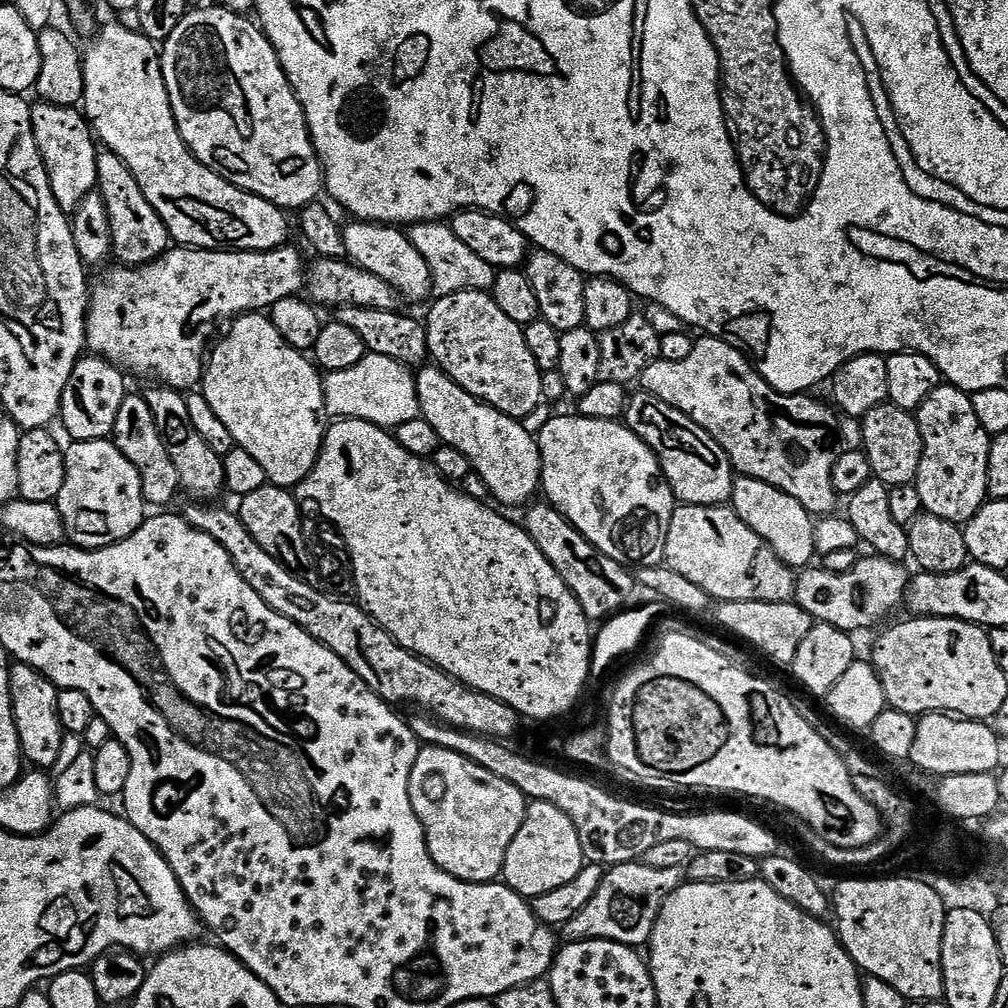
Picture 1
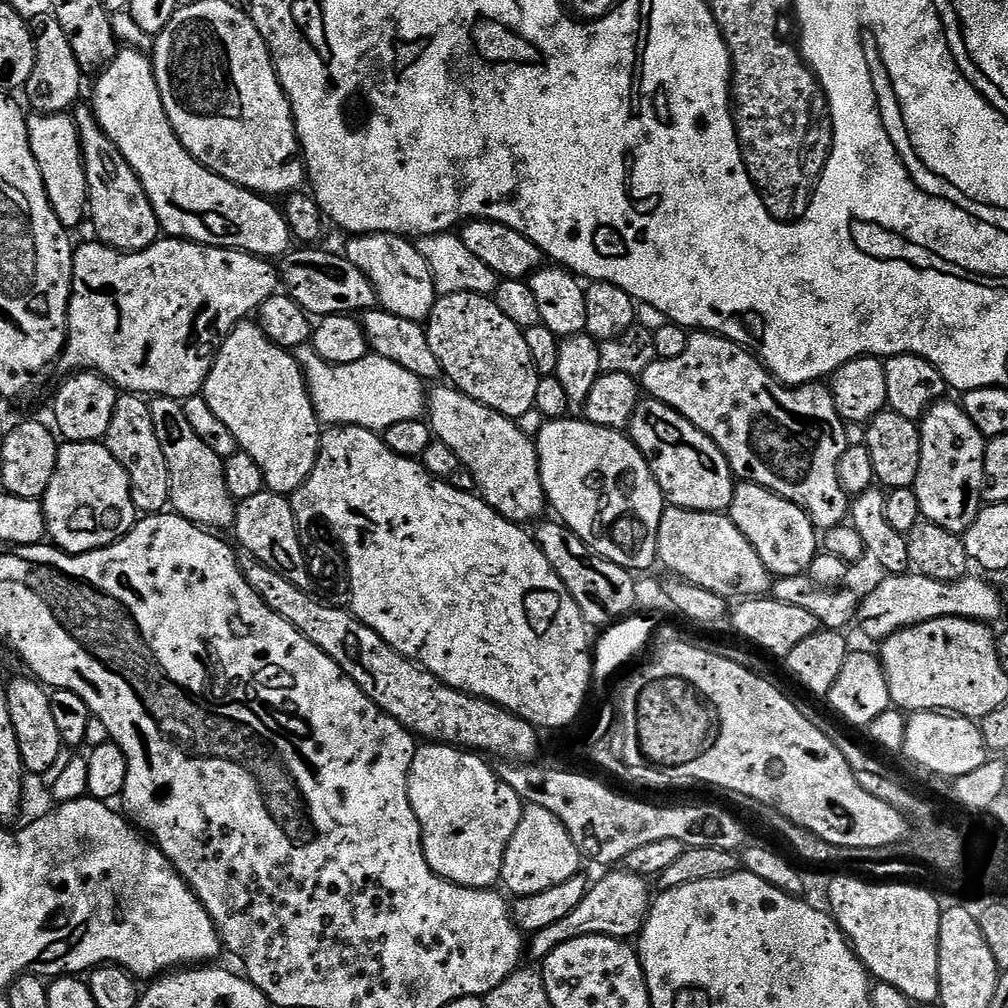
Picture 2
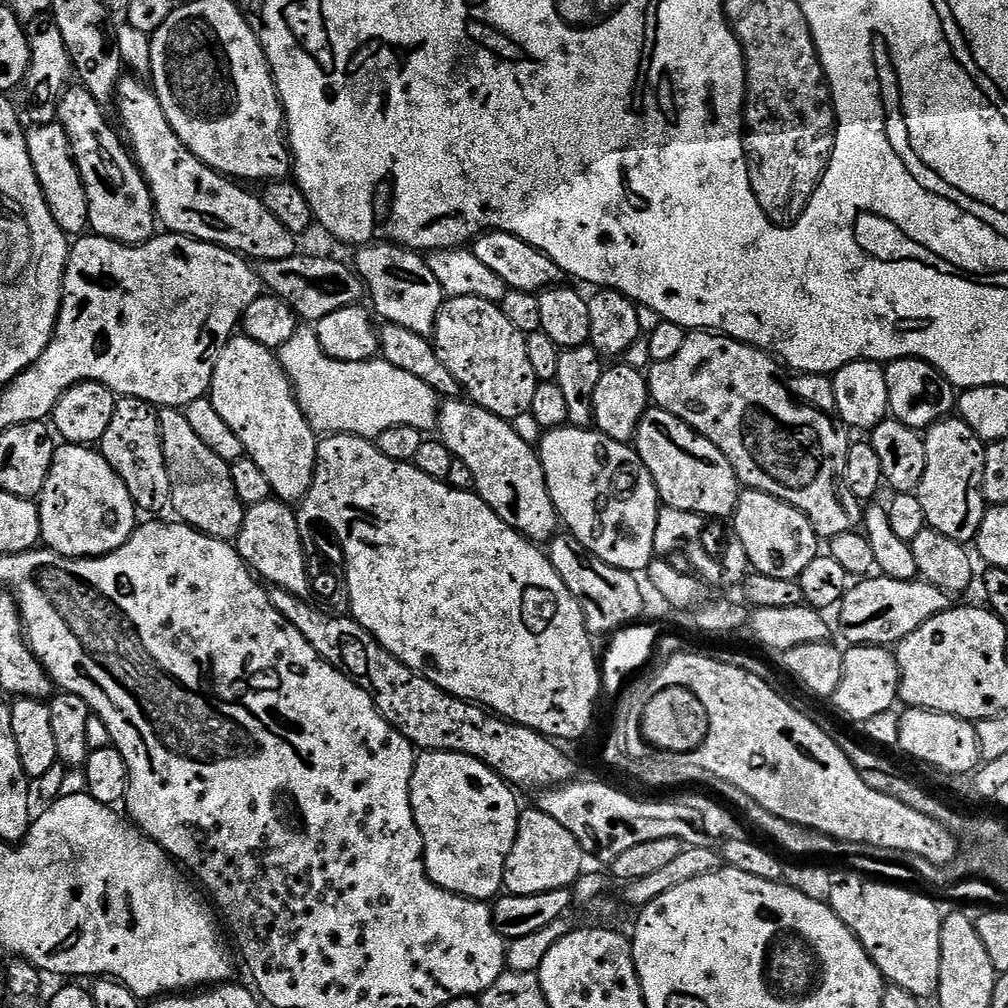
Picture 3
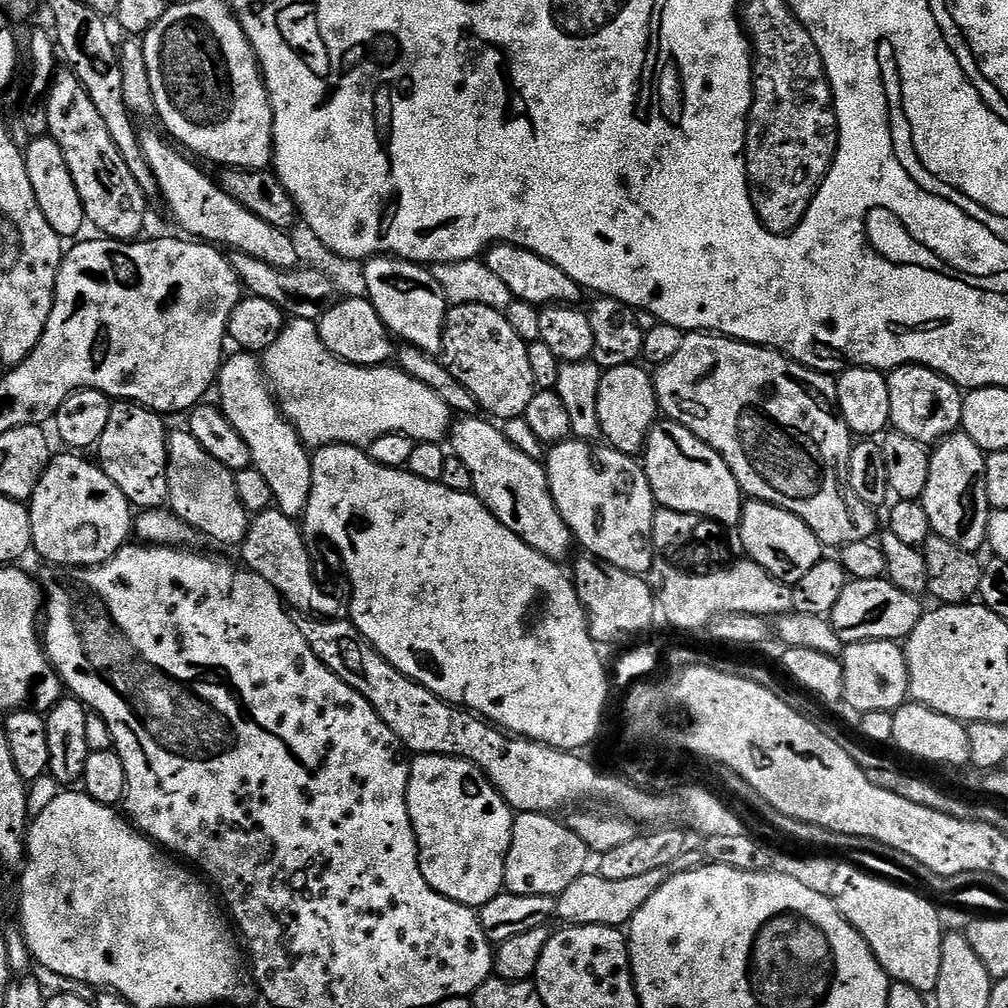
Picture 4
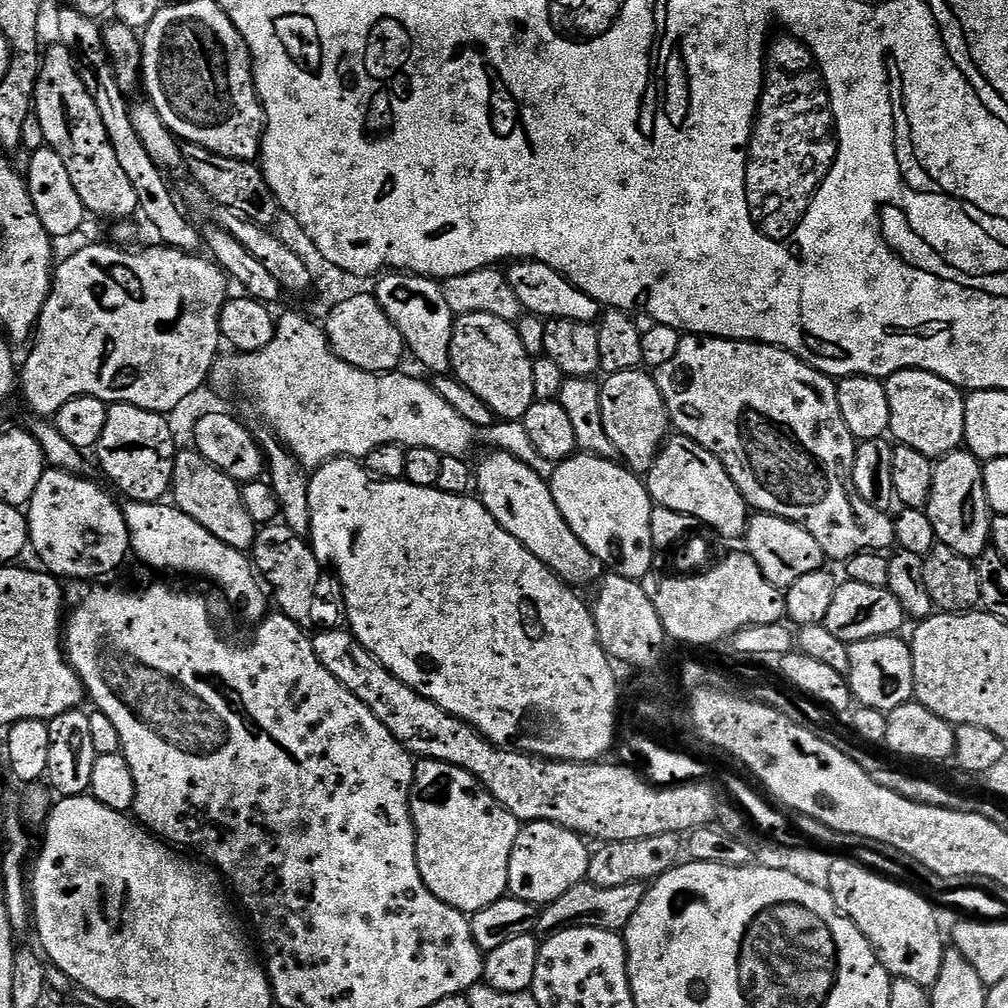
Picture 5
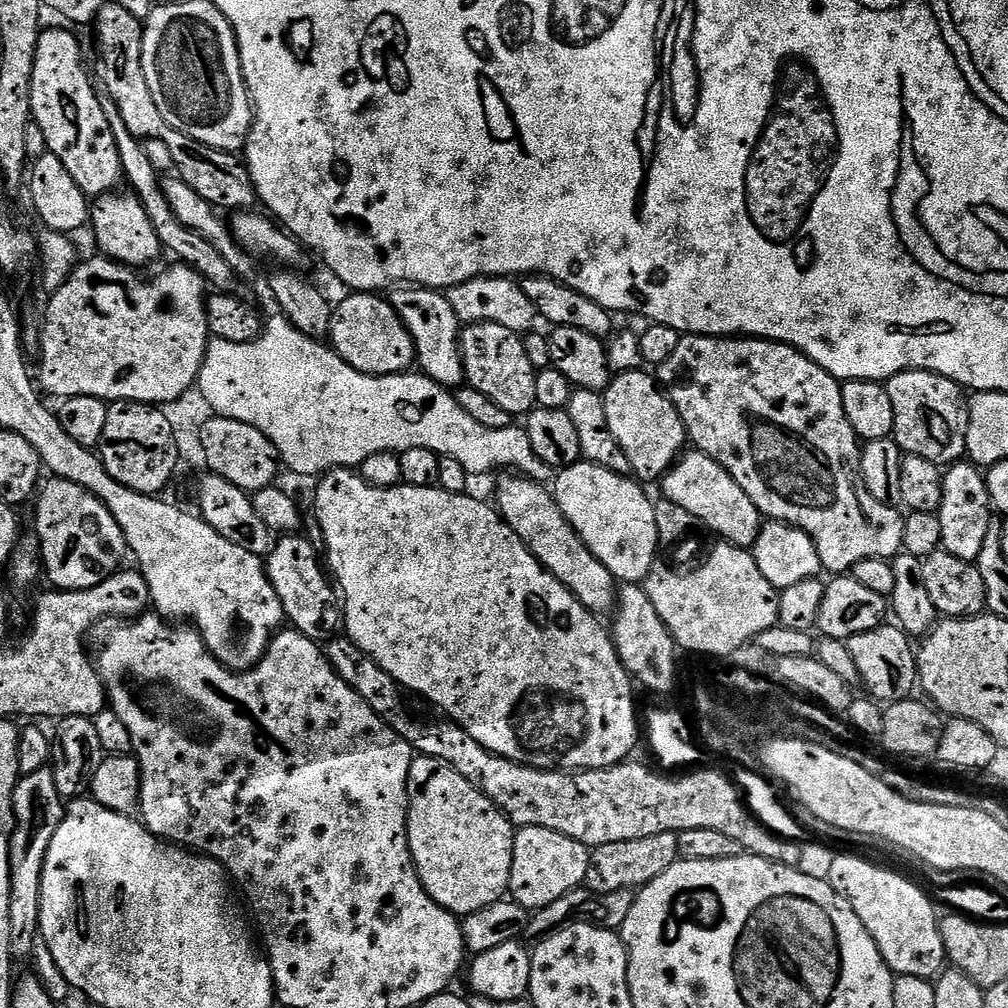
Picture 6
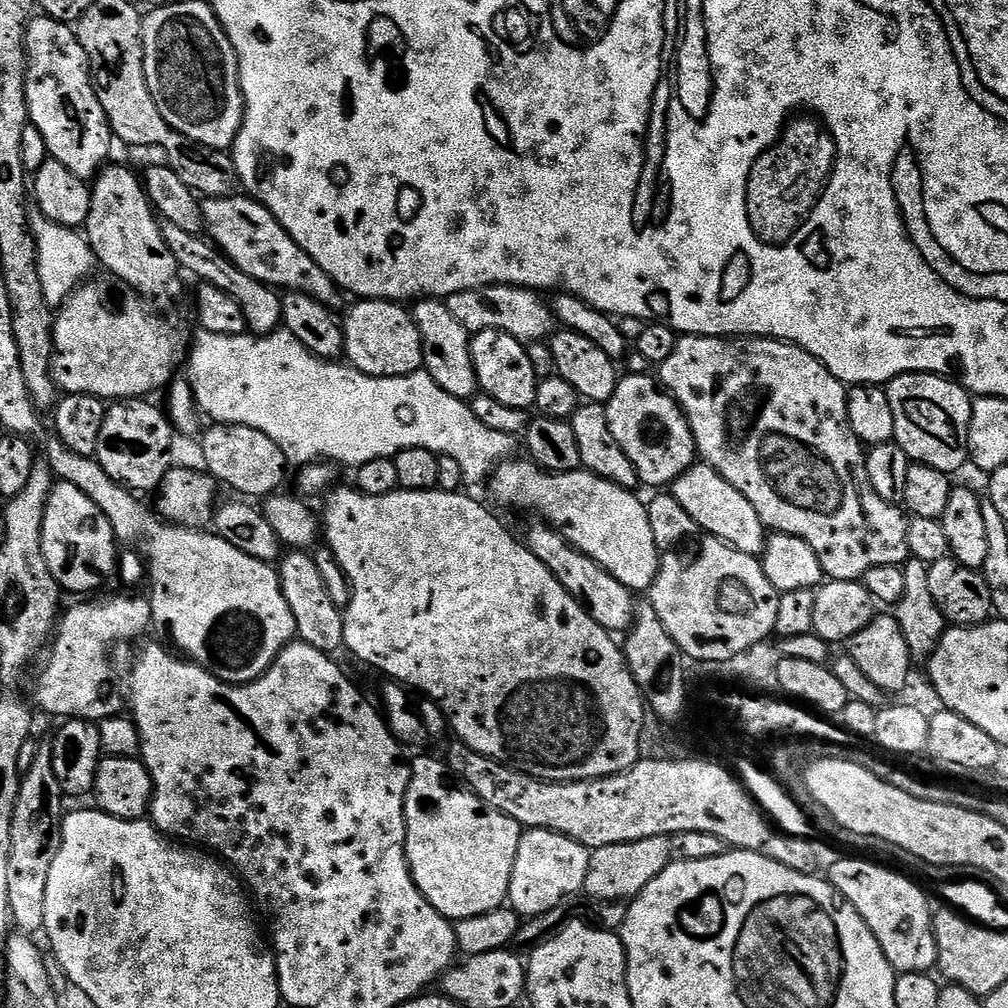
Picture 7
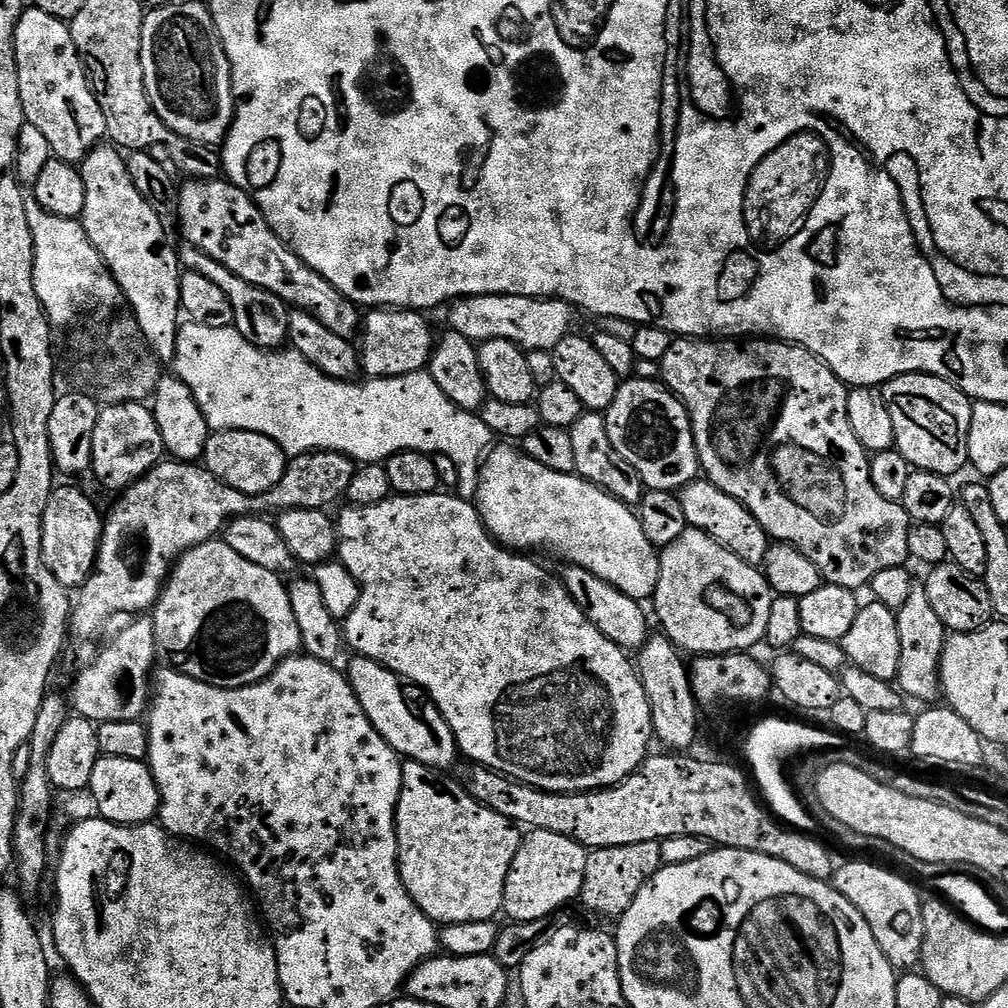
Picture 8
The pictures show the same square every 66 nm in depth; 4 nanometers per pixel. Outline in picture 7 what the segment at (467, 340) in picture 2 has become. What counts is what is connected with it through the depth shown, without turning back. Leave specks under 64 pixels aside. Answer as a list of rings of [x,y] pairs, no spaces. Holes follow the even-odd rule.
[[[482,330],[470,340],[470,358],[479,391],[490,398],[498,398],[505,406],[531,409],[536,402],[536,394],[541,377],[534,374],[530,354],[525,341],[514,338],[502,330]]]

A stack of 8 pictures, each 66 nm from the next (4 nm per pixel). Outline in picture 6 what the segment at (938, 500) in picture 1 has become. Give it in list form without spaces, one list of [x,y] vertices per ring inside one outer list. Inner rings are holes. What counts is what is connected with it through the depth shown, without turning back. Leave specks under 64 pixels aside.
[[[957,462],[944,472],[942,502],[938,515],[942,526],[943,551],[954,554],[954,558],[975,562],[982,554],[982,546],[990,531],[988,491],[984,485],[981,469],[977,468],[975,464]]]

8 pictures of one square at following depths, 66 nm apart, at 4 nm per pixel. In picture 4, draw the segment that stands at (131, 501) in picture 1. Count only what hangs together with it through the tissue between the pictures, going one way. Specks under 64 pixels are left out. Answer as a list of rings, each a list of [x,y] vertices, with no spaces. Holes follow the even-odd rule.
[[[80,454],[64,455],[68,456],[53,455],[28,504],[32,548],[52,566],[97,568],[129,543],[134,532],[134,509],[99,463],[91,464]]]

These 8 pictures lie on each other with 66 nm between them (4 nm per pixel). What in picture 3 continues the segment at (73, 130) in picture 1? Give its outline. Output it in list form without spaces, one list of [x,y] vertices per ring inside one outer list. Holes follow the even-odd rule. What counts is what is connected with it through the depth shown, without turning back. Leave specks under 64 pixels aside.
[[[59,122],[38,124],[29,127],[26,135],[30,162],[34,166],[38,186],[42,186],[46,206],[50,206],[50,214],[54,214],[54,222],[58,222],[58,226],[69,237],[79,237],[88,228],[88,199],[86,198],[86,186],[82,186],[78,166],[72,157],[72,147],[70,138],[66,138],[66,130]]]

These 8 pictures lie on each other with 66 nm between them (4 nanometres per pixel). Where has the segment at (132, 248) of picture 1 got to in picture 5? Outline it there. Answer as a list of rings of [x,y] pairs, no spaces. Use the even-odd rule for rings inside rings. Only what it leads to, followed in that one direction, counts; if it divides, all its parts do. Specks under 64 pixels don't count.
[[[53,43],[52,49],[43,53],[44,61],[38,74],[38,86],[34,97],[34,114],[42,126],[42,134],[47,147],[52,148],[62,158],[66,170],[70,173],[70,182],[74,182],[74,190],[78,190],[78,198],[82,198],[85,209],[96,216],[105,216],[111,222],[127,221],[137,215],[140,203],[138,194],[134,194],[134,186],[130,186],[130,178],[126,178],[126,170],[118,163],[118,154],[114,154],[114,146],[106,134],[106,126],[102,126],[102,114],[98,114],[98,106],[94,106],[94,98],[90,98],[90,90],[82,82],[80,72],[76,69],[76,58],[72,50],[65,44]]]

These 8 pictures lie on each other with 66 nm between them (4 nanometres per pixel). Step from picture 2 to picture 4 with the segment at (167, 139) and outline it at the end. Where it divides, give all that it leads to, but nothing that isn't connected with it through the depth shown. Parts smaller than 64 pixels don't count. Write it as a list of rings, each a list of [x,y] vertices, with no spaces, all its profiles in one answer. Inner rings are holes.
[[[141,131],[140,145],[146,162],[152,167],[159,195],[164,195],[173,218],[188,231],[185,233],[189,237],[201,242],[219,241],[221,245],[229,244],[229,249],[244,252],[275,268],[290,269],[301,263],[300,252],[288,232],[270,226],[270,222],[262,222],[262,218],[252,214],[246,206],[234,202],[234,198],[226,195],[213,177],[211,180],[199,168],[199,163],[193,162],[183,151],[178,150],[175,143],[169,142],[159,131],[157,132]]]

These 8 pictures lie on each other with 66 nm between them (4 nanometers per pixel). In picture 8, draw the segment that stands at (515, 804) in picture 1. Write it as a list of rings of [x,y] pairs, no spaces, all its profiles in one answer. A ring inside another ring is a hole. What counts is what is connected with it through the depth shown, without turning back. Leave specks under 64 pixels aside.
[[[404,760],[402,790],[396,807],[396,841],[400,877],[410,898],[437,925],[496,920],[504,907],[506,874],[520,849],[522,832],[510,818],[480,804],[463,783],[455,784],[451,775],[422,762]]]

